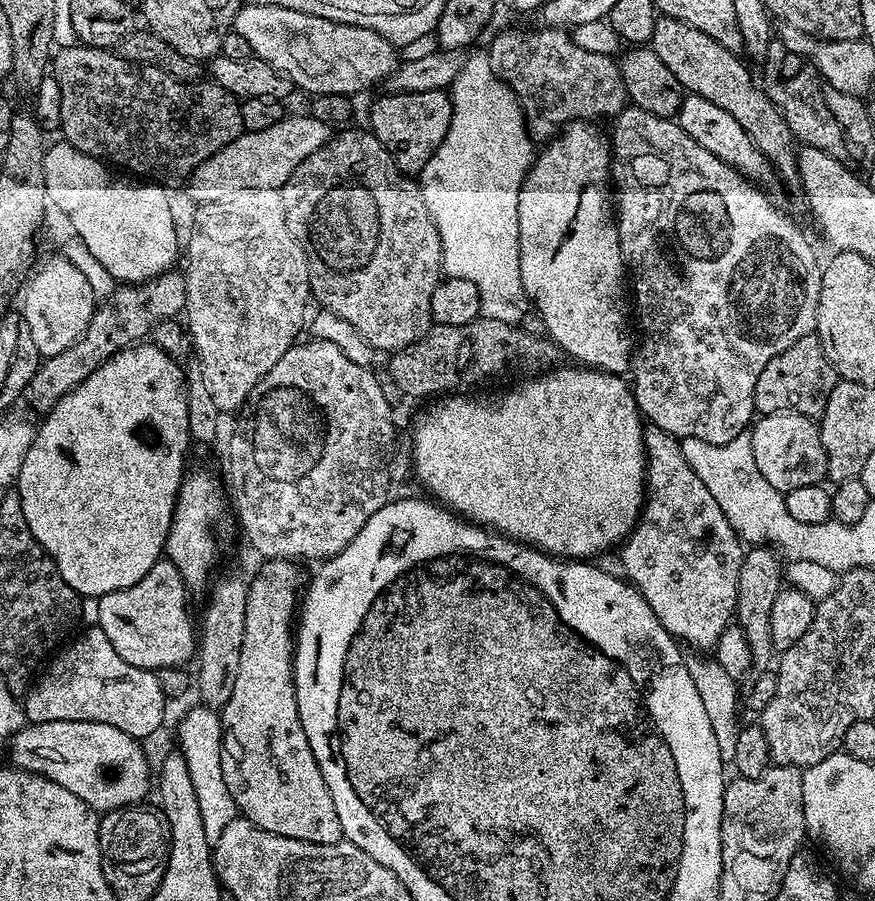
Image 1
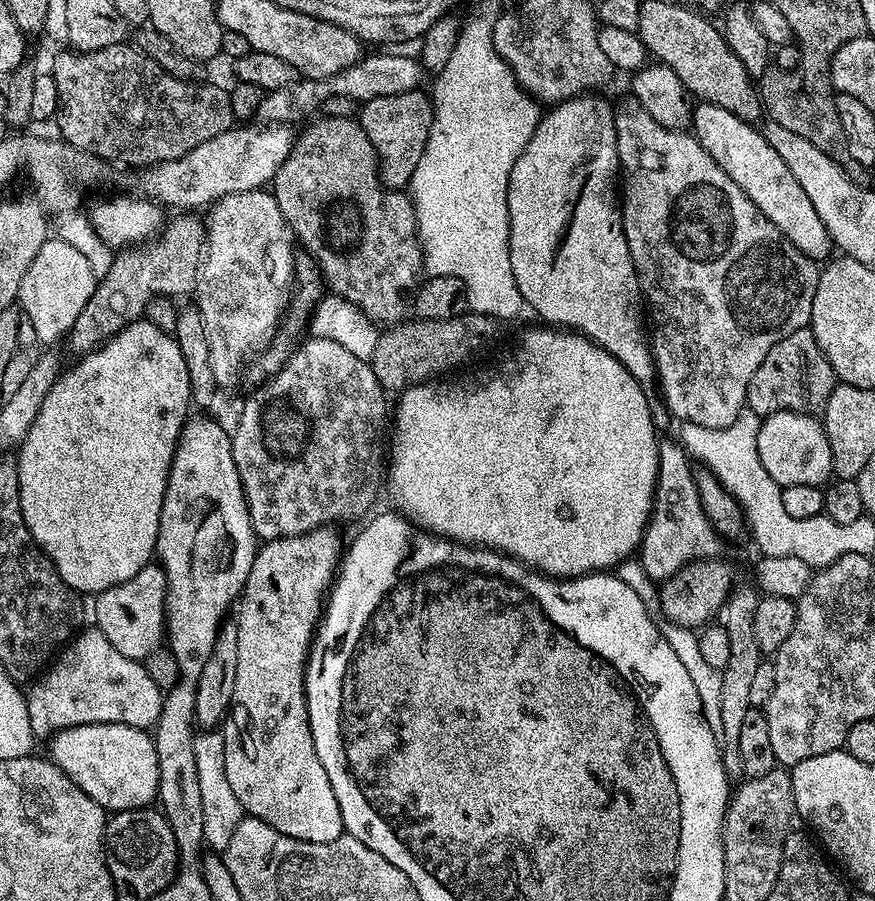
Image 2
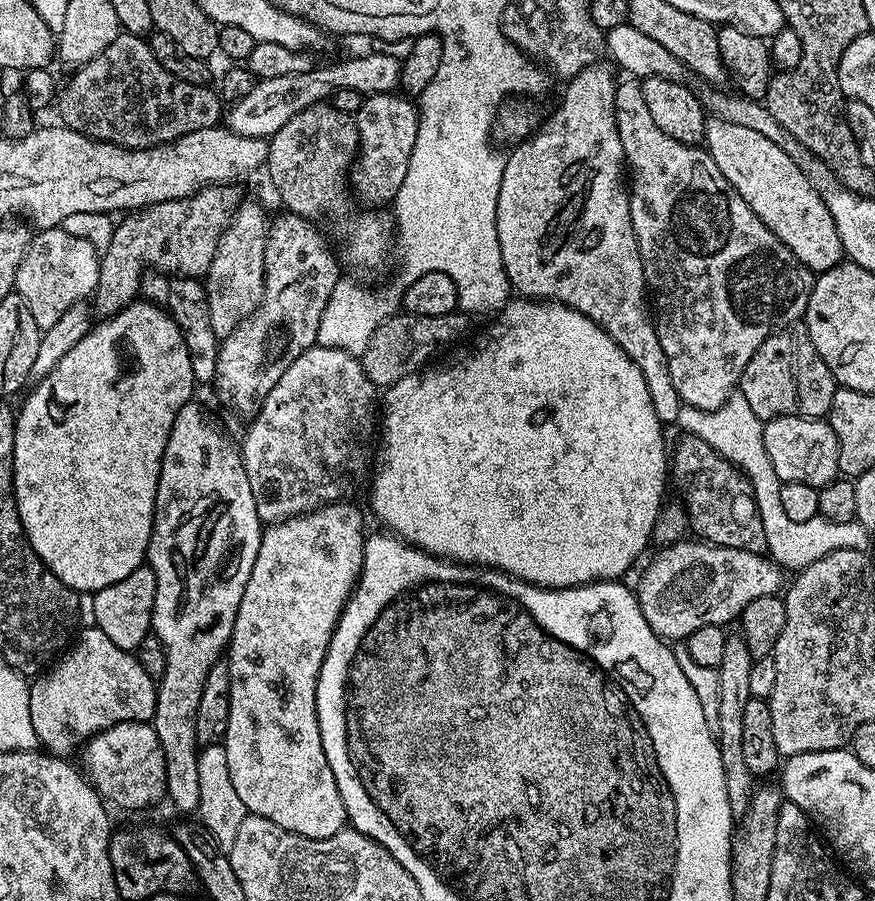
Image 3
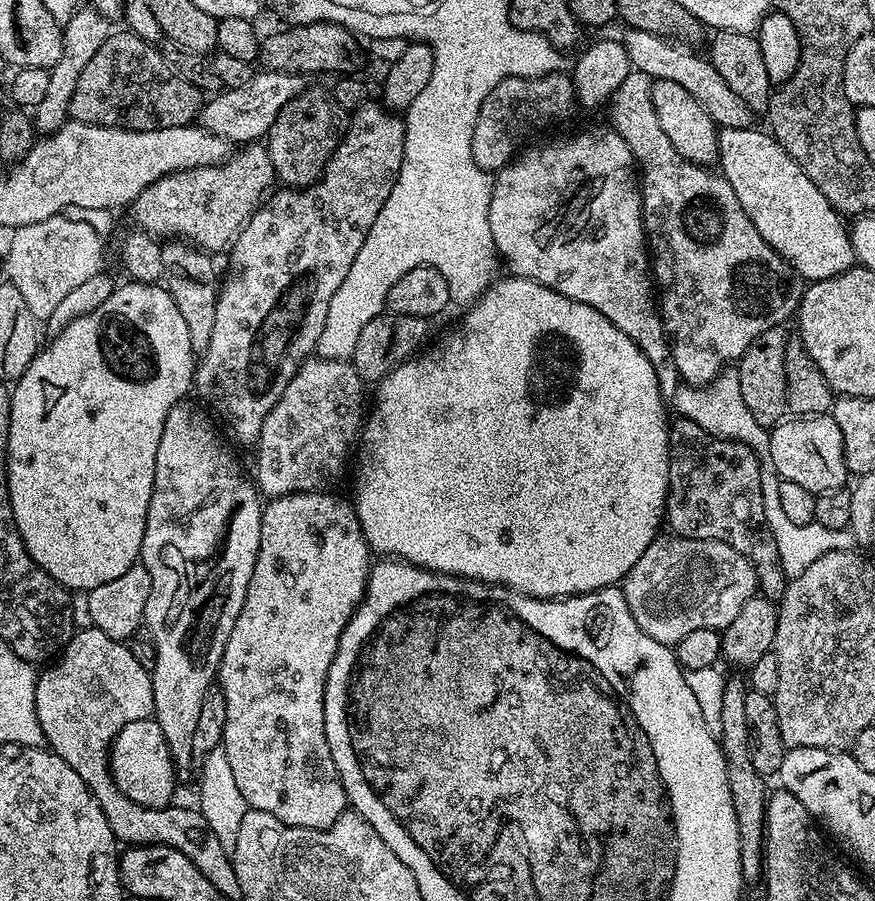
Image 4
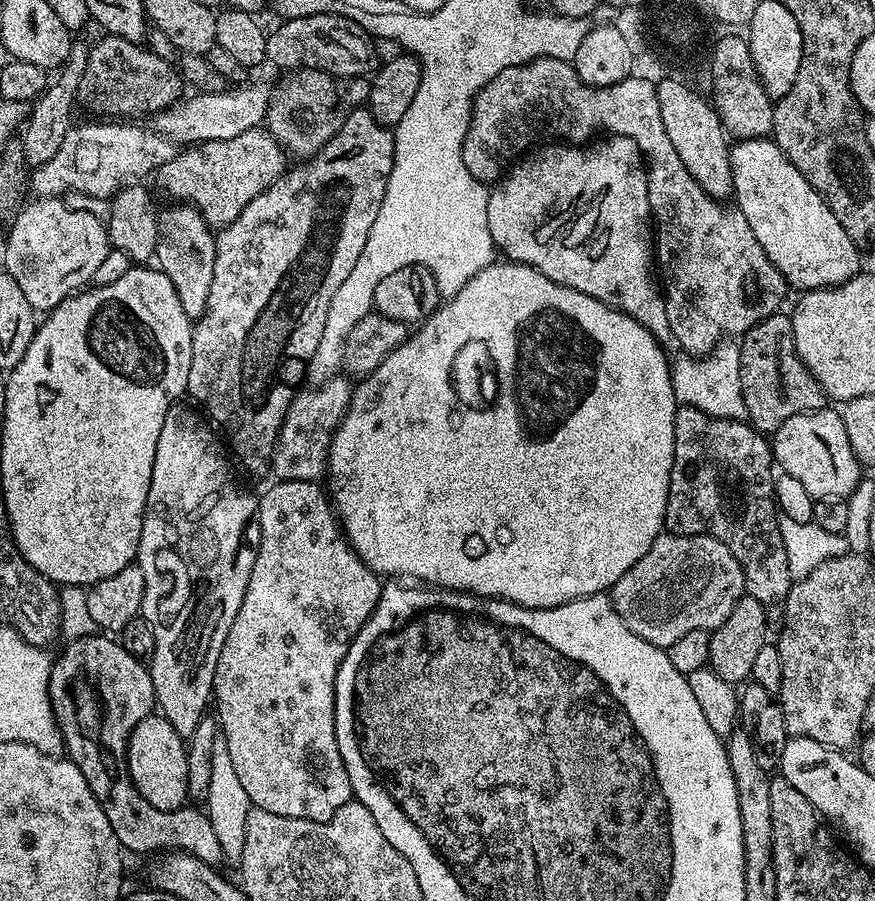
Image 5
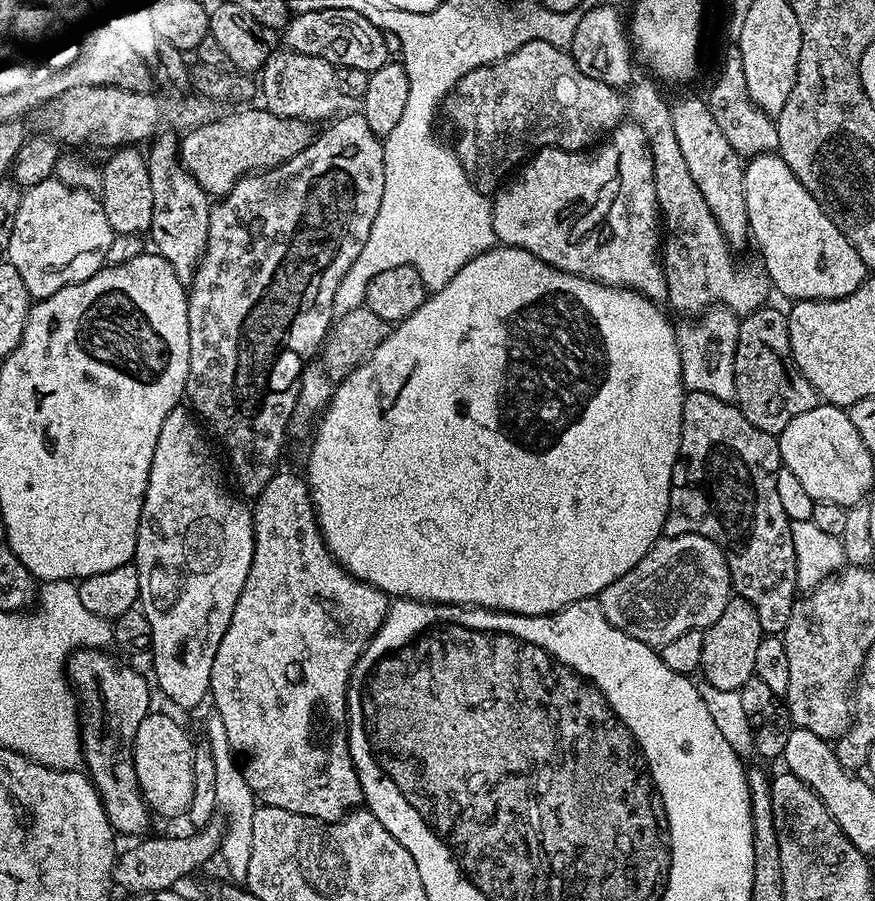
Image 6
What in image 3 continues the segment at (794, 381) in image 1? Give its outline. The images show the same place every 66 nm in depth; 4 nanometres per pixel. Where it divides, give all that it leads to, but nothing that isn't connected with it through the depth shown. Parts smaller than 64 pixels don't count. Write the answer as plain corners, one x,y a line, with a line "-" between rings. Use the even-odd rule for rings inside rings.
793,326
781,328
768,336
766,342
754,350
754,358
750,358
742,370
738,390
746,402
750,402
750,410
767,422
779,416
827,417
837,387
836,379
830,374
830,366
822,362
807,332
803,327

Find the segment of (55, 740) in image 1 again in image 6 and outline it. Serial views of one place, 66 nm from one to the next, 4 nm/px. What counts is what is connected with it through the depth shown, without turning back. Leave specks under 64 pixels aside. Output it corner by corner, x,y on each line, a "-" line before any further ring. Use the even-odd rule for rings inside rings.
149,711
134,734
132,764
136,768
136,782
144,803
160,816
180,816
187,813
190,798
194,798
194,750
196,744
188,732
172,716

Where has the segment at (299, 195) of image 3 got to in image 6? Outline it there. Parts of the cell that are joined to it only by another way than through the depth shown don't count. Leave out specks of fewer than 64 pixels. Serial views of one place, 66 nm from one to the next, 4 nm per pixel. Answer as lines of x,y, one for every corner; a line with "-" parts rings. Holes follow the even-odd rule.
287,50
273,51
272,57
264,63
259,77
260,88
264,91
263,107
270,114
291,120
331,121
341,111
340,104
345,103
344,96
338,90
336,69
335,64
322,58
310,58
308,54

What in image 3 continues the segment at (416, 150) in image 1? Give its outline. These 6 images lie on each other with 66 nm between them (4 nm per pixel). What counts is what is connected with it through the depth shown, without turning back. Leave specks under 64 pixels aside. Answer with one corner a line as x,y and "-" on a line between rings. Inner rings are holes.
383,92
366,96
360,109
355,112
360,150
350,169
350,188
357,197
360,196
365,205
384,206
387,202
395,201
398,190
406,179
406,170
410,166
410,154
414,150
414,140
418,138
418,122
420,121
419,107
407,95
396,92

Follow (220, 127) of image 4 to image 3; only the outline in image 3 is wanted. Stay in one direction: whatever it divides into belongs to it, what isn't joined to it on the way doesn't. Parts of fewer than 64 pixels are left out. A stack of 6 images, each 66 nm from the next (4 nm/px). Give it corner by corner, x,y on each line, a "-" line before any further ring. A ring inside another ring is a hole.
371,50
365,52
365,56
352,56
349,60
340,60
337,64
326,65
325,68
313,66
308,72
287,72
282,78
270,78
269,80
253,83
250,94
246,94
246,98
235,101
229,107
232,108
229,112
227,109
227,128
234,134
242,134
246,138
263,140
271,138
275,132
282,130
282,126
286,122
290,122
290,118
294,118
294,114
298,114
315,104
331,101
333,94
338,90
358,90
364,97
382,94
383,92
396,92
400,88
400,66
402,61
398,58
390,58
390,54
382,54

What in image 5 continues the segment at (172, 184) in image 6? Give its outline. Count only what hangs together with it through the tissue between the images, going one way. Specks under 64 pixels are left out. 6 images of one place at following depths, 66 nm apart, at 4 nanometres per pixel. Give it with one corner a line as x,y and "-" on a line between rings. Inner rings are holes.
183,202
175,206
177,208
168,208
164,213
159,213
159,236
154,260
160,271
166,274
166,278
174,282
174,290
178,290
178,302
182,302
182,310
186,310
188,319
195,322
206,310
206,302
210,298
216,237
197,208

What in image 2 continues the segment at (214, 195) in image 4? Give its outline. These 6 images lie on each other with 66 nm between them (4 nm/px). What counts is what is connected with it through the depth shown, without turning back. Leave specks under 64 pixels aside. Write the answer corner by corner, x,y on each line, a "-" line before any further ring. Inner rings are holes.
196,214
177,216
180,216
177,220
169,219
163,231
147,246
133,246
113,255
110,270
99,279
90,302
86,302
78,322
74,322
66,337
76,354
92,352
127,324
141,319
157,296
177,298
187,292
189,295
195,289
196,275
200,273
200,261
206,247
206,224

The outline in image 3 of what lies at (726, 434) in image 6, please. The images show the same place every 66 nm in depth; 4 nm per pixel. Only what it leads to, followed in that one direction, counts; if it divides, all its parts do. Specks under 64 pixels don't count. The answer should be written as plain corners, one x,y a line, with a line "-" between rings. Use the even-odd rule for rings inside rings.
691,434
681,437
676,449
673,447
670,452
670,476
688,512
689,529
701,541
710,544
767,553
766,532
762,530
762,518
747,476
735,464
719,456
709,444
702,442
702,438

